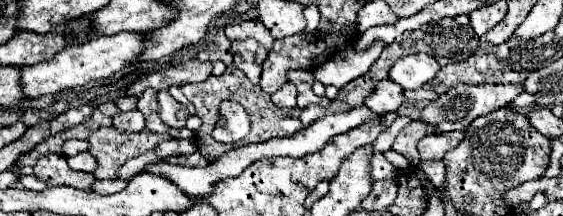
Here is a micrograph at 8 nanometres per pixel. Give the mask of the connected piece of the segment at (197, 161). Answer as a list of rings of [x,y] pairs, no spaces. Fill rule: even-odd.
[[[196,151],[192,155],[176,155],[176,157],[170,157],[170,159],[162,159],[166,163],[176,163],[176,165],[188,165],[188,167],[204,167],[208,165],[208,161]]]

